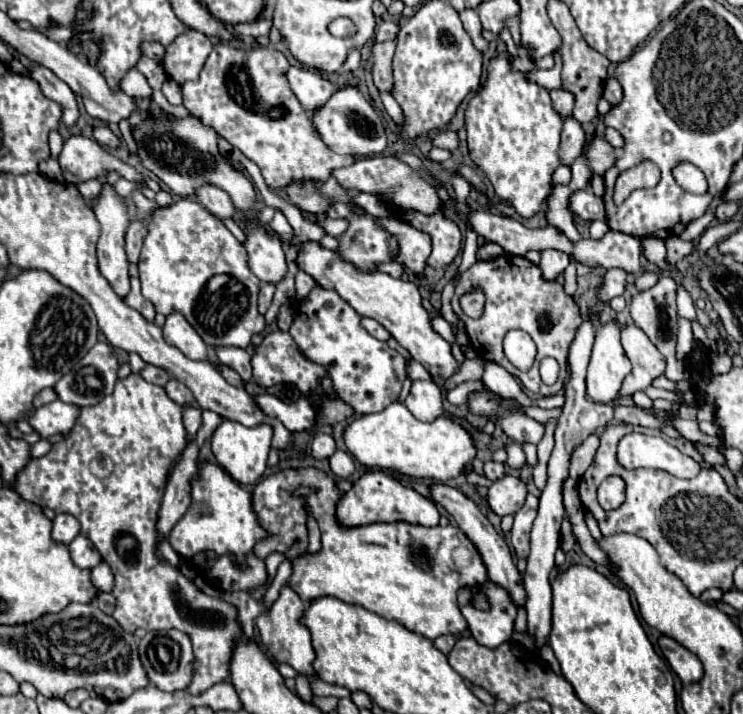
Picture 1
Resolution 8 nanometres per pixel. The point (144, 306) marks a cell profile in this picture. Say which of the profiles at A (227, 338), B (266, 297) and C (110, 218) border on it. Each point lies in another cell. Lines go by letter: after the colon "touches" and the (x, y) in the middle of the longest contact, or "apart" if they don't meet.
A: touches (145, 296)
B: apart
C: touches (130, 288)

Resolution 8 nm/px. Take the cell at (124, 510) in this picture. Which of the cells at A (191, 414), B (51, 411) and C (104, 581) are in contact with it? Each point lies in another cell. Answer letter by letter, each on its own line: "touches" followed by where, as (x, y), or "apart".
A: touches (184, 426)
B: touches (74, 422)
C: touches (111, 571)

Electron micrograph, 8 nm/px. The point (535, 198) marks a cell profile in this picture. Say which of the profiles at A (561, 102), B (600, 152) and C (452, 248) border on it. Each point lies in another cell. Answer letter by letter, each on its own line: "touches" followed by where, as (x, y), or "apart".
A: touches (553, 108)
B: apart
C: apart

